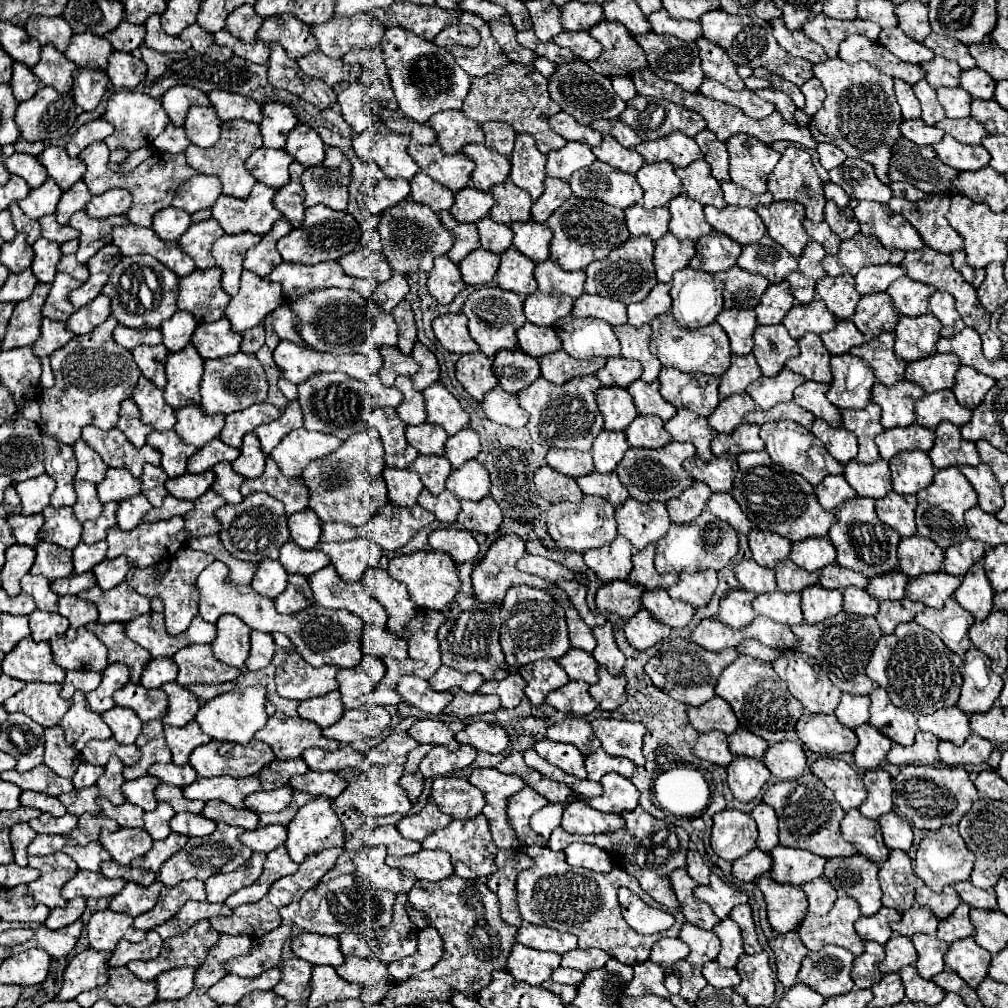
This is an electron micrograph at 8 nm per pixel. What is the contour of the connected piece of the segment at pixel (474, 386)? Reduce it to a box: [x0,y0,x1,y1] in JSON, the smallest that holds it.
[456,352,498,402]

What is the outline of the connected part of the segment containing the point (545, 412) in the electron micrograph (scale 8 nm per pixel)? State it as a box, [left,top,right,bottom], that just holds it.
[518,376,602,452]

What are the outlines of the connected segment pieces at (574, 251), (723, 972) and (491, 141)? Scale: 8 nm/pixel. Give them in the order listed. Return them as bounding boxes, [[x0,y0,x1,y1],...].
[[546,196,630,270],[702,960,740,988],[482,122,517,156]]

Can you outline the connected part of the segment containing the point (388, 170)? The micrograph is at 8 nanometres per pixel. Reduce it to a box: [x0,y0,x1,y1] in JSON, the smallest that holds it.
[352,120,420,180]

